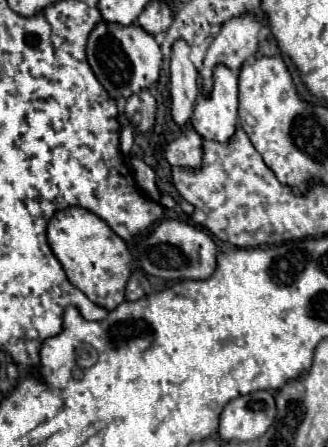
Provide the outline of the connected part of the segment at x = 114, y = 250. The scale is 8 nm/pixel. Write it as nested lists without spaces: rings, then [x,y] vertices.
[[[78,206],[60,210],[52,216],[48,222],[48,244],[68,274],[68,280],[104,310],[114,310],[124,300],[122,294],[134,270],[166,280],[202,280],[214,272],[218,254],[218,246],[204,230],[174,218],[160,220],[144,240],[132,246],[112,232],[102,218]]]

